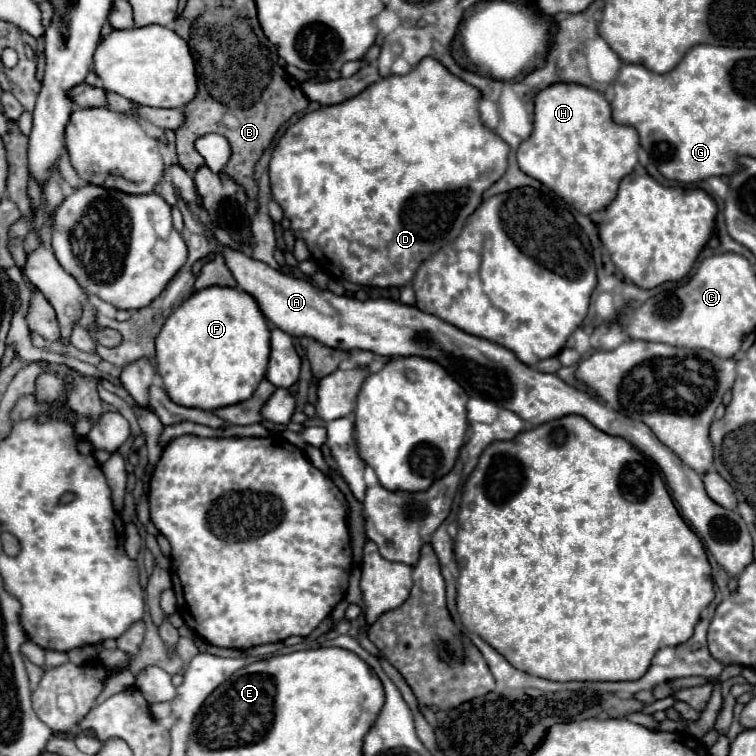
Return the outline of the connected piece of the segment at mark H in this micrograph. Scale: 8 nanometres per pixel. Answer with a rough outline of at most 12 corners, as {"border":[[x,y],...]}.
{"border":[[601,92],[537,94],[517,162],[581,214],[639,164]]}

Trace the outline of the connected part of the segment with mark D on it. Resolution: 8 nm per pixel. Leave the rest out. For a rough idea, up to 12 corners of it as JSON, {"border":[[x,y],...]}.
{"border":[[423,58],[271,164],[315,264],[403,288],[507,172]]}

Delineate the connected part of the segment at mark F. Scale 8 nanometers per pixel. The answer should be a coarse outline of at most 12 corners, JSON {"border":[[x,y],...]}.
{"border":[[209,286],[163,324],[157,372],[181,406],[217,410],[265,378],[253,296]]}

